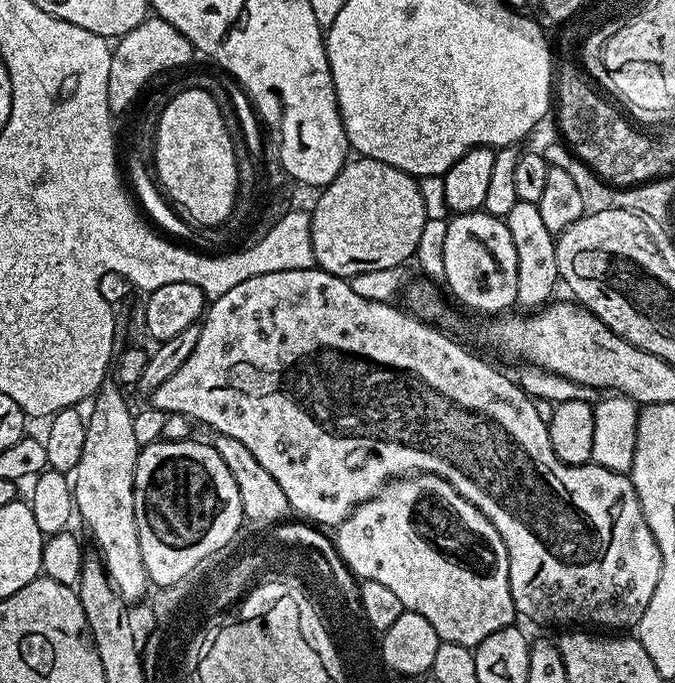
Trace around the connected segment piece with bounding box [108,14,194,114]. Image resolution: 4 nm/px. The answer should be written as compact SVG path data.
M149 15L134 30L115 41L112 48L112 61L110 62L110 82L108 83L108 105L113 113L120 114L128 108L128 103L148 84L148 79L155 72L168 72L171 68L180 68L188 64L194 57L194 49L189 40L170 22L161 16Z

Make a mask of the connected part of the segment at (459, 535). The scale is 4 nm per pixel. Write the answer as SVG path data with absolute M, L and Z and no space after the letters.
M429 472L389 480L384 489L366 503L359 504L335 529L334 545L352 575L373 580L391 590L410 612L422 614L440 636L470 649L494 630L502 630L517 619L508 581L508 555L502 534L494 530L490 518L475 508L450 482Z

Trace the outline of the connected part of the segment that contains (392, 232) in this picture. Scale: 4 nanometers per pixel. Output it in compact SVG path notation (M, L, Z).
M360 156L349 159L343 170L329 184L325 184L317 196L320 197L310 208L309 222L315 267L335 276L351 278L368 271L399 268L415 257L422 228L428 220L417 177L386 162Z

